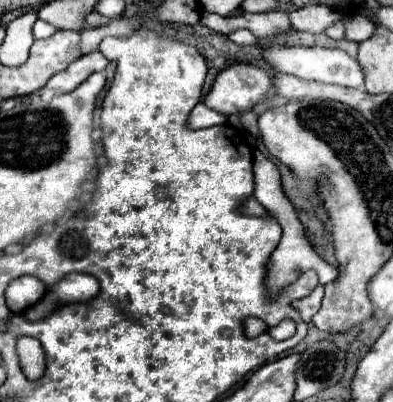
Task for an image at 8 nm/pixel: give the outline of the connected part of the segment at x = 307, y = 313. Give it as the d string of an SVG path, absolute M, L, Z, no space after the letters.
M318 285L318 287L314 289L314 293L312 293L312 295L308 295L308 297L304 297L304 299L300 299L298 303L294 303L294 307L298 307L298 311L300 311L300 315L302 315L302 319L304 319L304 321L310 321L310 319L314 317L314 313L320 309L322 297L324 297L324 287L322 287L322 285Z

